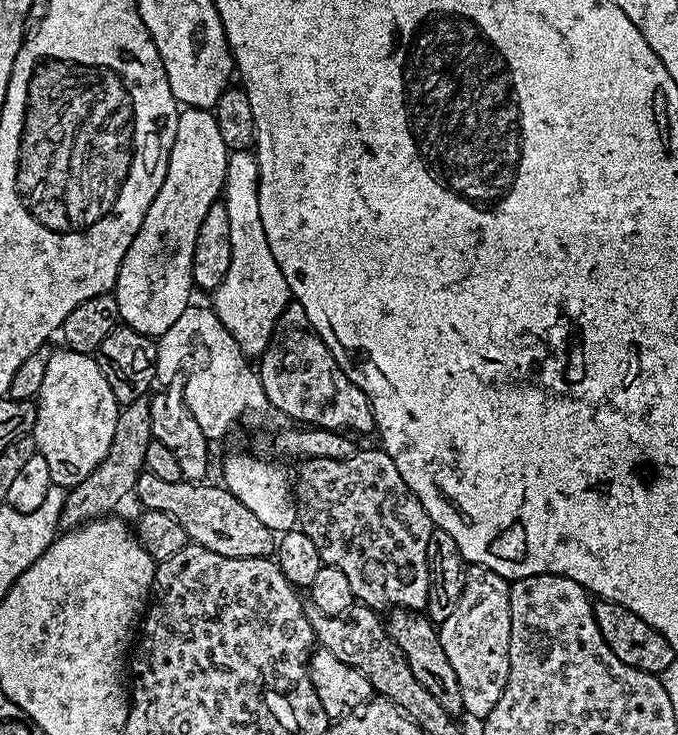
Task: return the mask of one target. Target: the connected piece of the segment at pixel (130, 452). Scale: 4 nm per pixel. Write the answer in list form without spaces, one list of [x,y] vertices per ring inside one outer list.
[[[136,400],[132,404],[123,405],[120,409],[118,426],[114,426],[114,438],[110,441],[110,450],[106,452],[106,458],[94,470],[94,474],[90,474],[90,478],[78,482],[78,486],[67,489],[68,497],[66,506],[62,506],[60,528],[77,529],[82,524],[115,513],[117,511],[115,508],[127,496],[131,497],[135,493],[138,478],[146,471],[144,466],[146,449],[152,440],[148,400]]]

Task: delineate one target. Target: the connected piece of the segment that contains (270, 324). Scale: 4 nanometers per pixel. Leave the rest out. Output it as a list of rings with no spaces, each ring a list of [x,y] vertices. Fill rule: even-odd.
[[[255,151],[229,152],[228,165],[222,203],[226,206],[226,214],[230,218],[230,270],[226,270],[226,278],[211,293],[210,308],[215,312],[222,326],[233,335],[235,342],[248,358],[259,358],[268,349],[268,343],[274,336],[274,326],[286,310],[290,302],[288,283],[282,274],[280,264],[274,262],[274,254],[270,254],[270,242],[266,242],[266,230],[262,230],[262,214],[258,214],[258,190],[260,189],[260,171],[256,161]]]

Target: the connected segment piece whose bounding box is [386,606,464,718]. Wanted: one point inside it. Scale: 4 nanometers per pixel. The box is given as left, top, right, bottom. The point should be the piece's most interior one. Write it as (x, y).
(417, 637)

